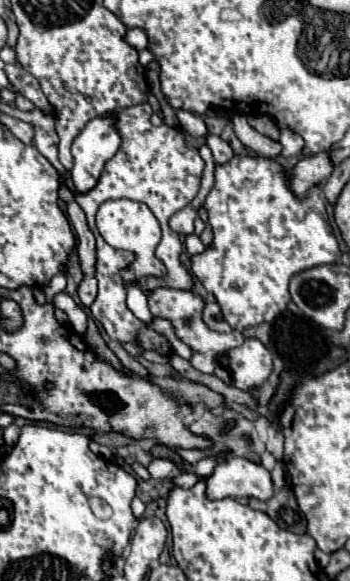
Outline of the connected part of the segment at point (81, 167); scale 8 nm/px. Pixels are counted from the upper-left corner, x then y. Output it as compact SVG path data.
M105 113L91 119L85 129L77 135L71 145L71 153L75 157L75 167L71 169L71 177L75 189L89 191L95 187L103 165L117 153L121 145L121 133L117 131L115 113Z

